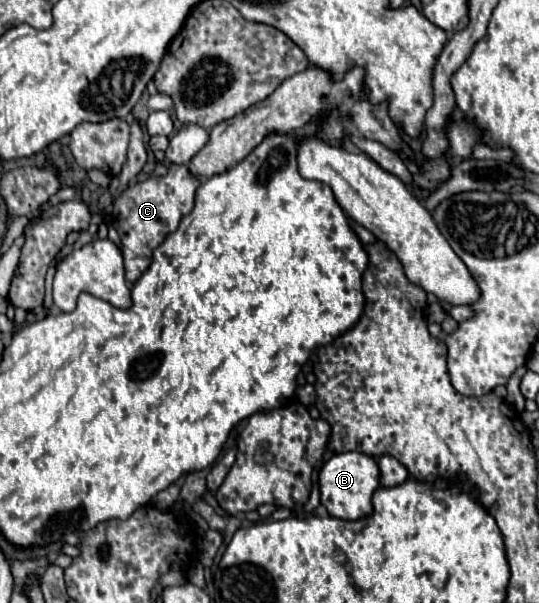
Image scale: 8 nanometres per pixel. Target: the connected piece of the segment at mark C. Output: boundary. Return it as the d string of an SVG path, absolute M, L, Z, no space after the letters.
M169 165L167 175L151 177L143 183L135 183L125 189L113 201L111 225L117 229L123 245L123 261L125 261L125 279L135 283L151 265L153 251L163 239L173 233L179 221L191 213L195 191L201 185L201 179L195 177L187 165Z

